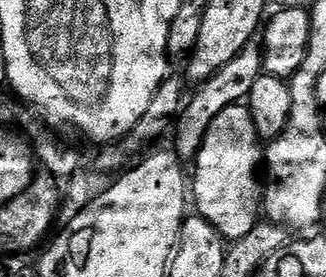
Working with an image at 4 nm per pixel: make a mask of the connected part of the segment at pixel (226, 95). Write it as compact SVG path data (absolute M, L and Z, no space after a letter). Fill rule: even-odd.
M255 40L247 44L244 48L240 48L240 52L236 52L236 57L228 64L224 64L224 68L220 68L220 72L216 72L216 76L212 76L207 82L201 83L197 87L198 90L194 95L189 95L188 101L183 105L173 127L174 134L173 153L179 159L189 160L197 159L200 148L204 144L204 136L208 136L208 128L212 124L212 120L216 120L216 116L220 116L220 112L224 112L224 108L229 106L237 106L252 92L252 84L256 84L256 80L264 73L262 69L262 44L261 41Z

